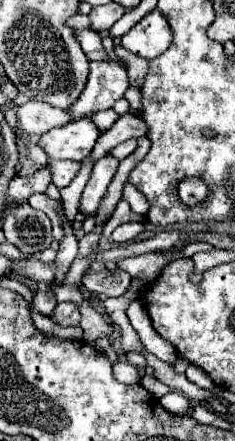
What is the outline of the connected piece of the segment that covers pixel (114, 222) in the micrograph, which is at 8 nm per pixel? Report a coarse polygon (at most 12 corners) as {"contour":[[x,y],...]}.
{"contour":[[120,201],[110,221],[104,235],[110,239],[118,225],[128,221],[144,221],[142,215],[130,209],[128,201]]}

